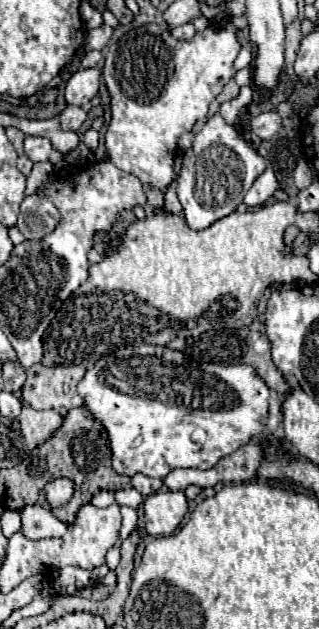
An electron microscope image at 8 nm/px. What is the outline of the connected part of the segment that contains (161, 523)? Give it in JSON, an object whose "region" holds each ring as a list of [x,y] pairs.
{"region":[[[162,489],[144,501],[144,531],[148,535],[172,535],[188,511],[182,491]]]}

